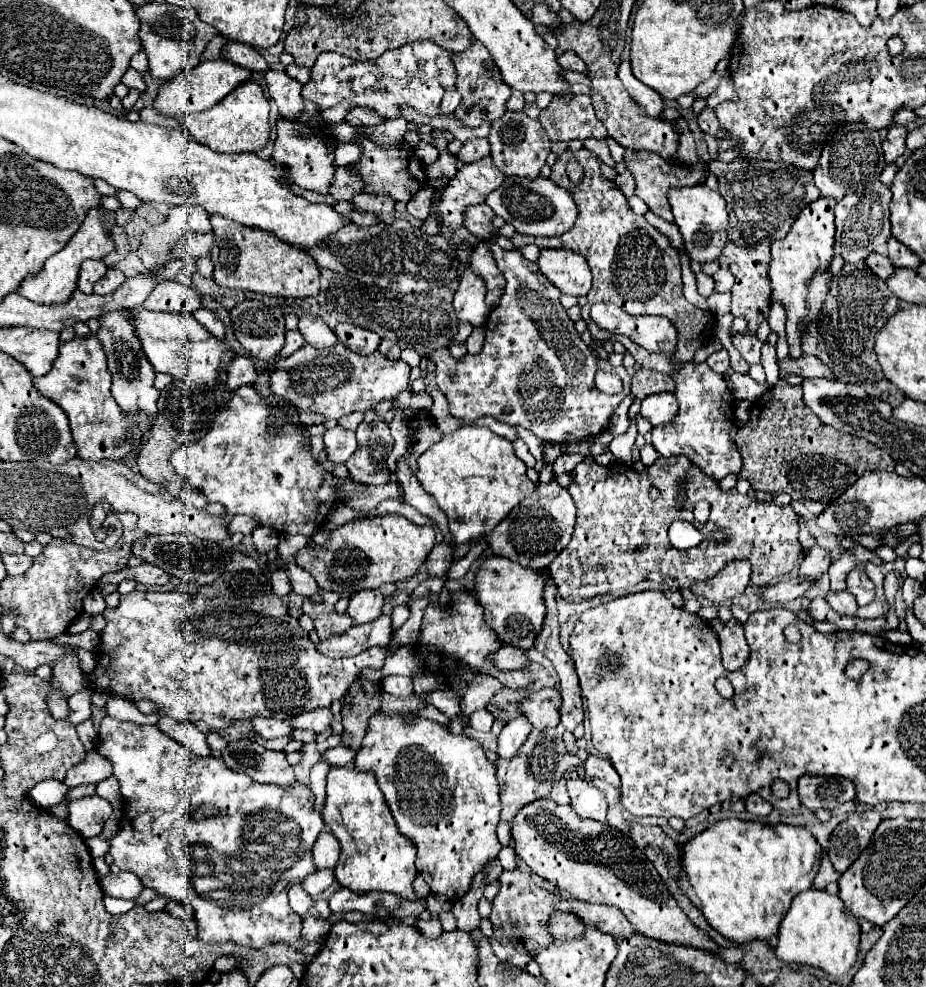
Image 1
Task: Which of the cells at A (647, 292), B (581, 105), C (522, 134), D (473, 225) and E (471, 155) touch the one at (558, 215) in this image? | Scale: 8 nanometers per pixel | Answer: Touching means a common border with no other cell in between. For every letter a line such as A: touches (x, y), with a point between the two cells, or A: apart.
A: touches (573, 201)
B: apart
C: touches (522, 177)
D: touches (490, 208)
E: apart

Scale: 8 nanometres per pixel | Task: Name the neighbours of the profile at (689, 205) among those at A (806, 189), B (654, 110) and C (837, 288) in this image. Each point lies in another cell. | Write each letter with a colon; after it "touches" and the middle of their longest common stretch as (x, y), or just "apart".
A: touches (728, 221)
B: apart
C: apart

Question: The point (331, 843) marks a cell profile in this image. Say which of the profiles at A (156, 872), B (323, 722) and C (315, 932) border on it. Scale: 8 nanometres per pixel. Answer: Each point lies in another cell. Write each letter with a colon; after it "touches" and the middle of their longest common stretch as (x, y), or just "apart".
A: touches (311, 851)
B: apart
C: apart

